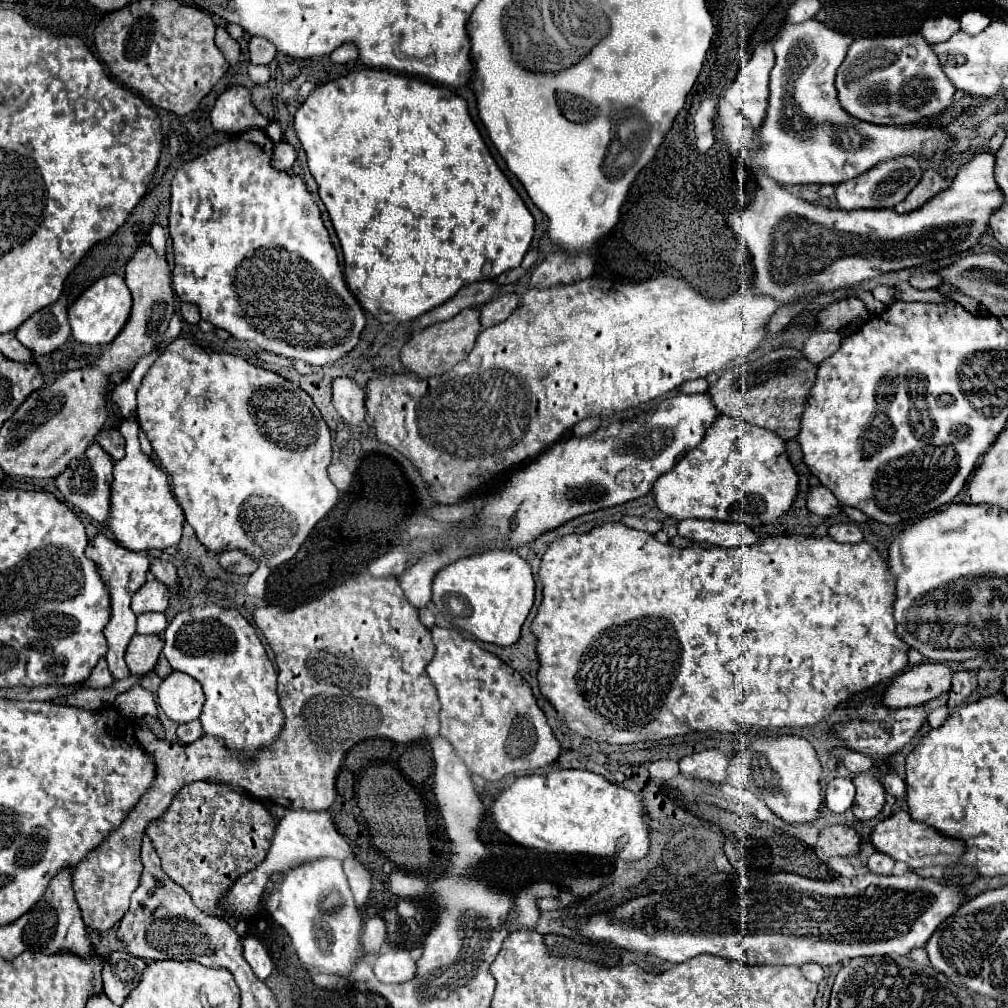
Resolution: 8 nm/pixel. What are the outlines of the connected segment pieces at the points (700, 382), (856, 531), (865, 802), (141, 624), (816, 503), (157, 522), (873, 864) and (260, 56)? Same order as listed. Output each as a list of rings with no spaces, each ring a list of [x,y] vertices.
[[[694,379],[694,381],[686,381],[680,387],[680,393],[706,393],[706,389],[708,389],[706,379]]]
[[[836,523],[830,527],[830,537],[838,543],[860,543],[862,541],[862,531],[858,523]]]
[[[862,773],[854,777],[856,801],[852,805],[852,813],[858,821],[876,817],[884,807],[884,789],[878,781],[878,775],[880,773]]]
[[[142,613],[138,615],[138,633],[140,635],[160,635],[166,629],[164,613]]]
[[[822,485],[812,487],[806,495],[806,507],[820,517],[834,517],[840,513],[840,503],[836,497]]]
[[[124,419],[120,433],[126,439],[126,455],[114,463],[114,479],[110,483],[110,517],[104,521],[104,527],[128,551],[168,549],[182,537],[182,507],[170,491],[166,473],[140,451],[138,425],[134,429],[132,419]]]
[[[874,853],[868,857],[868,869],[872,873],[880,873],[880,875],[890,875],[892,869],[894,869],[894,859],[892,857],[886,857],[884,853]]]
[[[252,37],[248,43],[248,51],[250,51],[250,61],[258,63],[258,65],[268,65],[276,55],[274,43],[270,43],[262,37]]]

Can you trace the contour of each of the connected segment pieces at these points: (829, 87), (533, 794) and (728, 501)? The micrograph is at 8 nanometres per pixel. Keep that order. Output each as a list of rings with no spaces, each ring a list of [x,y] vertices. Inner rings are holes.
[[[814,19],[784,25],[772,39],[776,65],[770,73],[766,117],[762,129],[758,129],[758,153],[752,159],[758,173],[768,175],[778,185],[838,185],[866,173],[886,159],[904,153],[924,153],[926,157],[932,157],[936,149],[954,143],[940,127],[874,125],[850,117],[836,97],[834,77],[852,41],[852,35],[828,29]]]
[[[560,769],[546,775],[526,775],[518,777],[510,789],[502,791],[492,805],[492,815],[500,831],[504,831],[518,845],[536,849],[540,853],[558,853],[558,855],[590,855],[598,859],[622,859],[622,861],[640,861],[648,855],[650,849],[650,827],[644,821],[646,805],[642,797],[622,789],[602,775],[578,769]]]
[[[720,415],[706,431],[702,443],[654,483],[652,493],[656,507],[678,521],[694,517],[736,521],[752,527],[772,523],[788,511],[798,493],[798,475],[778,435]]]

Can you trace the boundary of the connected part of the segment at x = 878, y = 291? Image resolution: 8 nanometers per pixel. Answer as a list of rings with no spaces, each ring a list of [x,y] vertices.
[[[880,285],[880,287],[876,287],[876,289],[872,291],[872,295],[874,295],[880,303],[884,303],[884,305],[894,303],[894,289],[888,287],[888,285]]]

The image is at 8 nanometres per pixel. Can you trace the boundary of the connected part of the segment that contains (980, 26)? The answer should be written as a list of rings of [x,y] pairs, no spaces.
[[[966,11],[960,17],[960,27],[962,31],[966,31],[968,35],[978,35],[986,29],[986,25],[990,23],[990,15],[984,11]]]

